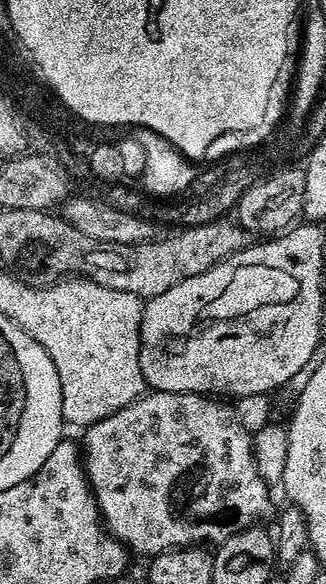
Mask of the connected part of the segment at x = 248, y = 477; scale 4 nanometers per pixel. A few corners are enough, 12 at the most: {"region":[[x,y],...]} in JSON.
{"region":[[152,390],[87,425],[104,527],[151,558],[272,508],[235,407]]}

